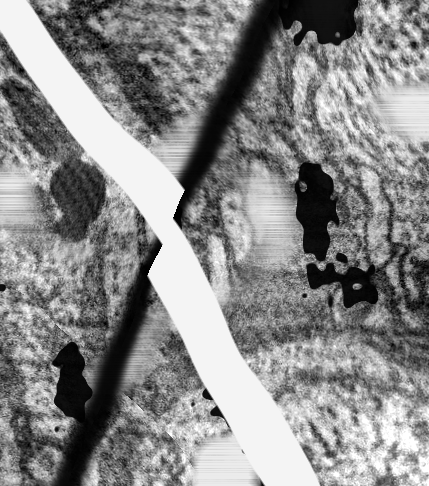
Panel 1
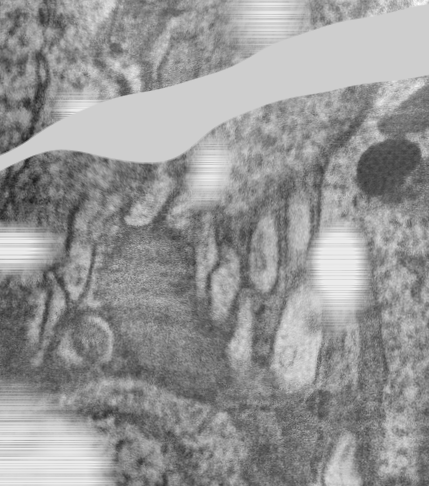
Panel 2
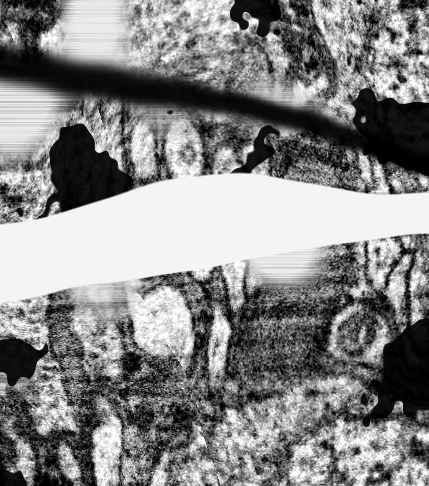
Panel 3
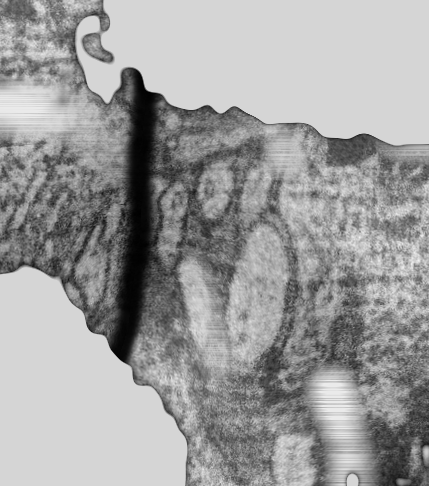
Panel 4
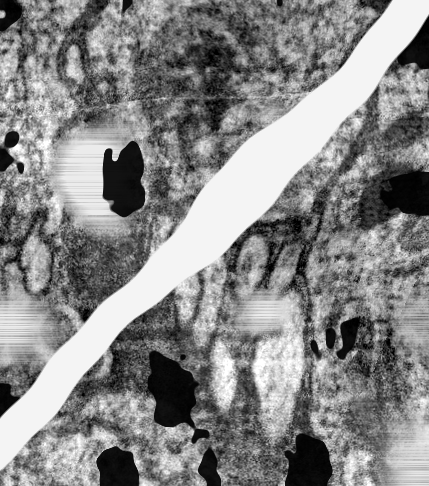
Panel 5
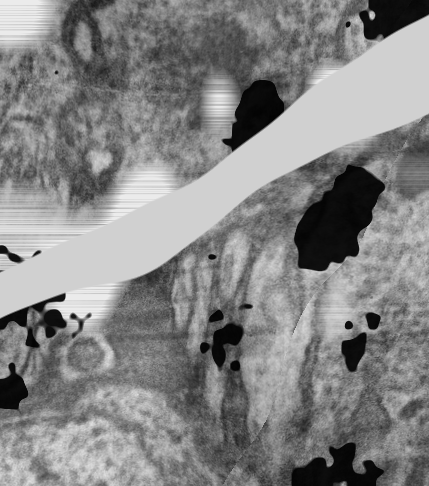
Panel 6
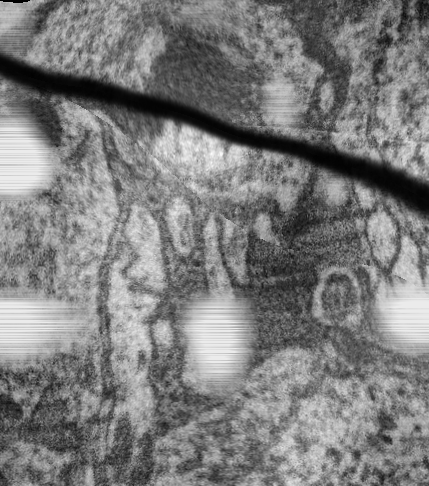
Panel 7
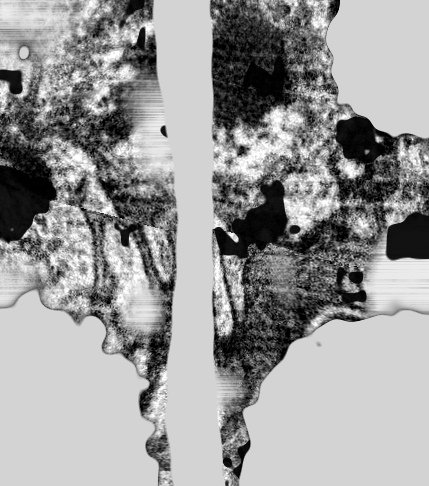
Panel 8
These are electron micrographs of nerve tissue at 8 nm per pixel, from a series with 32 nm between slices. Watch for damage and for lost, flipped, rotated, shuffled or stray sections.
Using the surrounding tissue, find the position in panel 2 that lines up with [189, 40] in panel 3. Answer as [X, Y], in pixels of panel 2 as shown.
[227, 14]

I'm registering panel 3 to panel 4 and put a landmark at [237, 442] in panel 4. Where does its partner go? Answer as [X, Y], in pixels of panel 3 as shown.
[156, 431]

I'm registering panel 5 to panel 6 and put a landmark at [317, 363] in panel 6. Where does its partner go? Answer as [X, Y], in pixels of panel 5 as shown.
[311, 394]

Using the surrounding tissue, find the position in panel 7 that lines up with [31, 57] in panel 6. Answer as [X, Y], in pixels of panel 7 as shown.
[369, 116]

